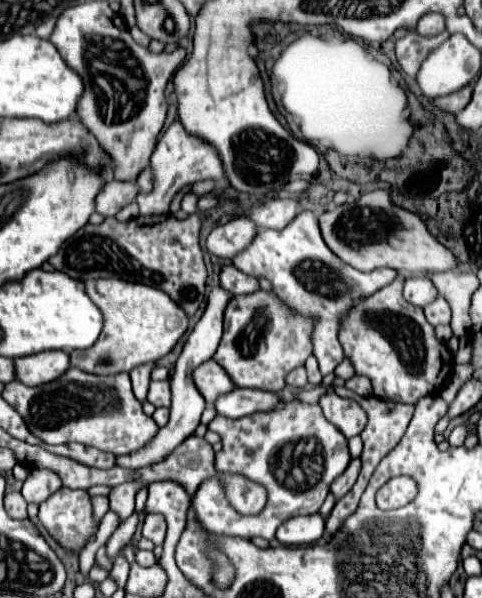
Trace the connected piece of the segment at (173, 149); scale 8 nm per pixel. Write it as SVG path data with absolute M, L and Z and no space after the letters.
M174 120L166 128L162 138L158 140L150 166L154 168L154 190L150 194L138 194L138 198L136 198L136 202L140 206L140 214L144 214L144 216L166 214L174 194L186 184L194 184L204 178L224 180L224 168L222 168L222 160L220 160L216 148L212 148L206 140L196 140L196 136L186 132L178 120Z

